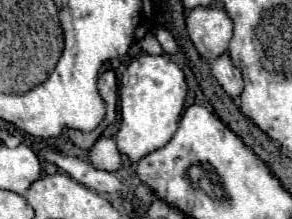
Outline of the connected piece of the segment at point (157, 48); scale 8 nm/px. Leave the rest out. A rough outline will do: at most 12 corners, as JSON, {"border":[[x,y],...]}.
{"border":[[152,34],[138,42],[142,52],[160,54],[162,46]]}

